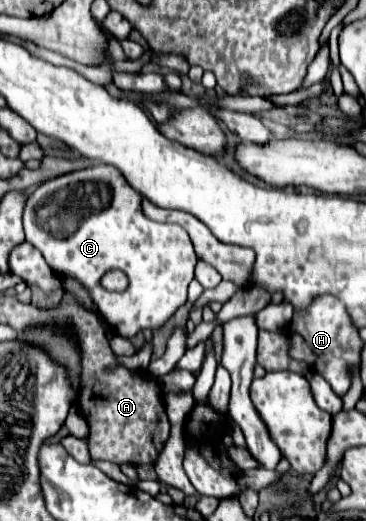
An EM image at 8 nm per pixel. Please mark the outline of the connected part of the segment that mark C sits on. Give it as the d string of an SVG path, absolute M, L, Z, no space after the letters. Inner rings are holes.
M91 165L41 183L27 197L23 209L23 229L25 241L43 253L47 265L59 277L71 275L91 291L91 297L107 319L109 327L121 337L129 339L141 329L161 327L187 301L187 285L195 278L197 263L197 255L187 231L173 223L157 223L147 219L141 211L141 195L125 183L123 175L119 175L115 167ZM109 269L121 269L129 277L127 291L109 293L99 287L99 279Z

